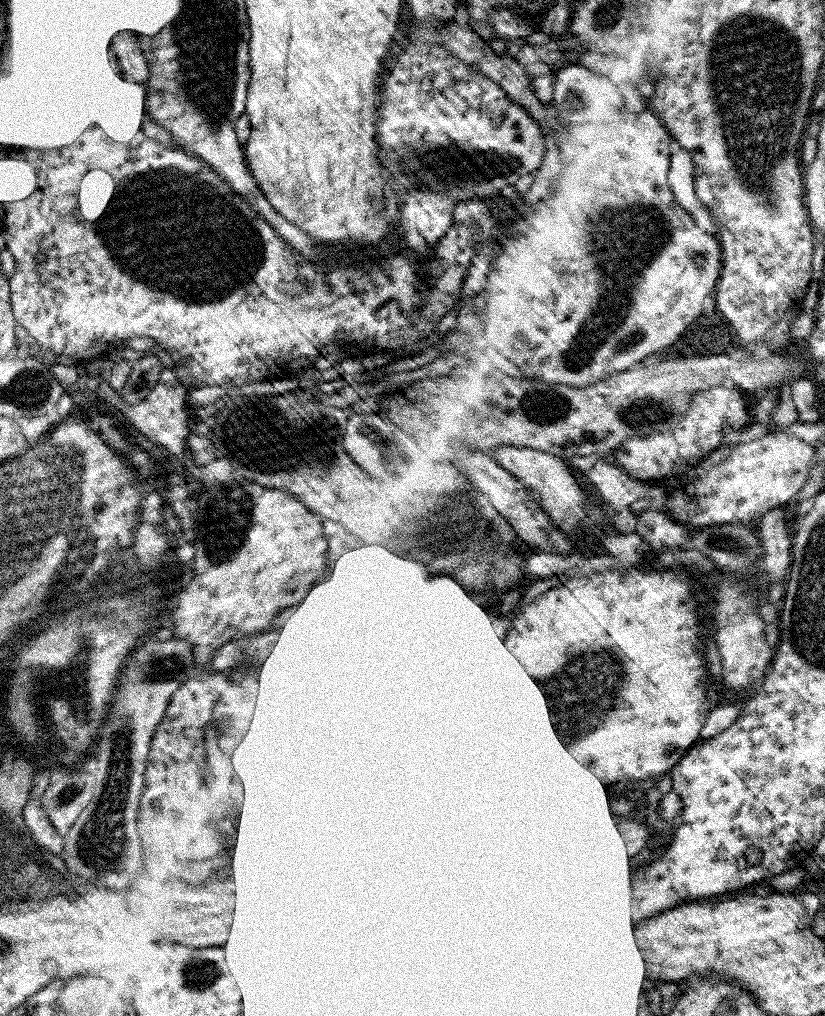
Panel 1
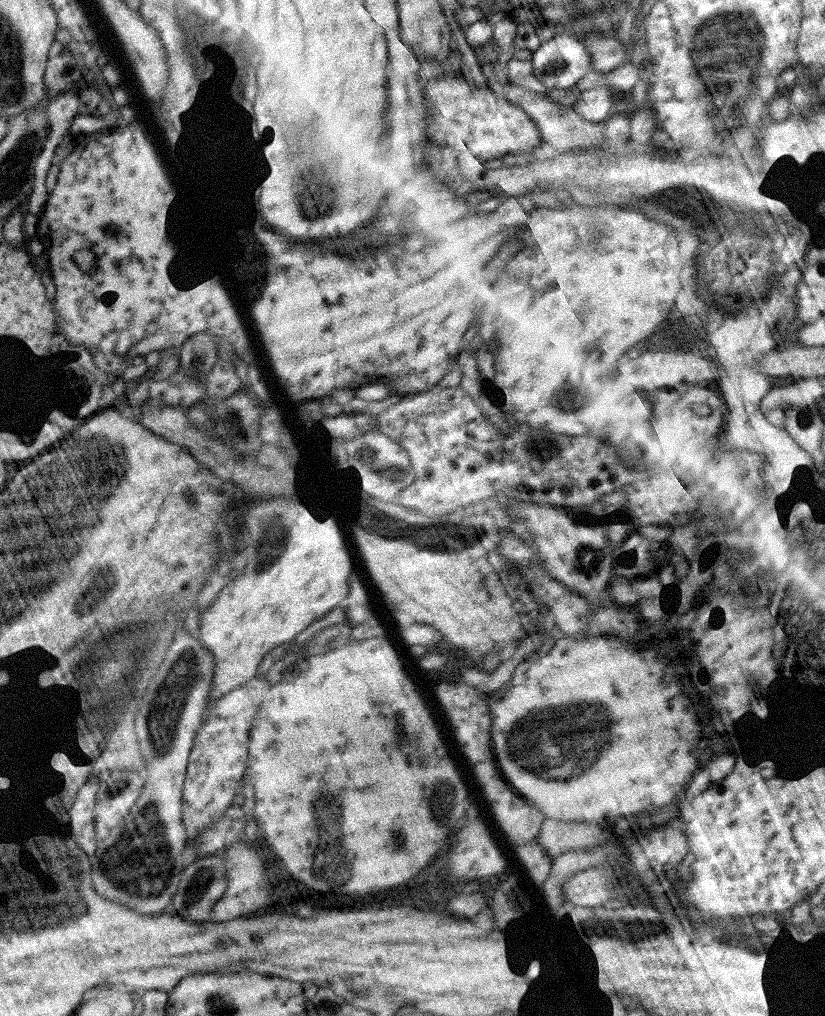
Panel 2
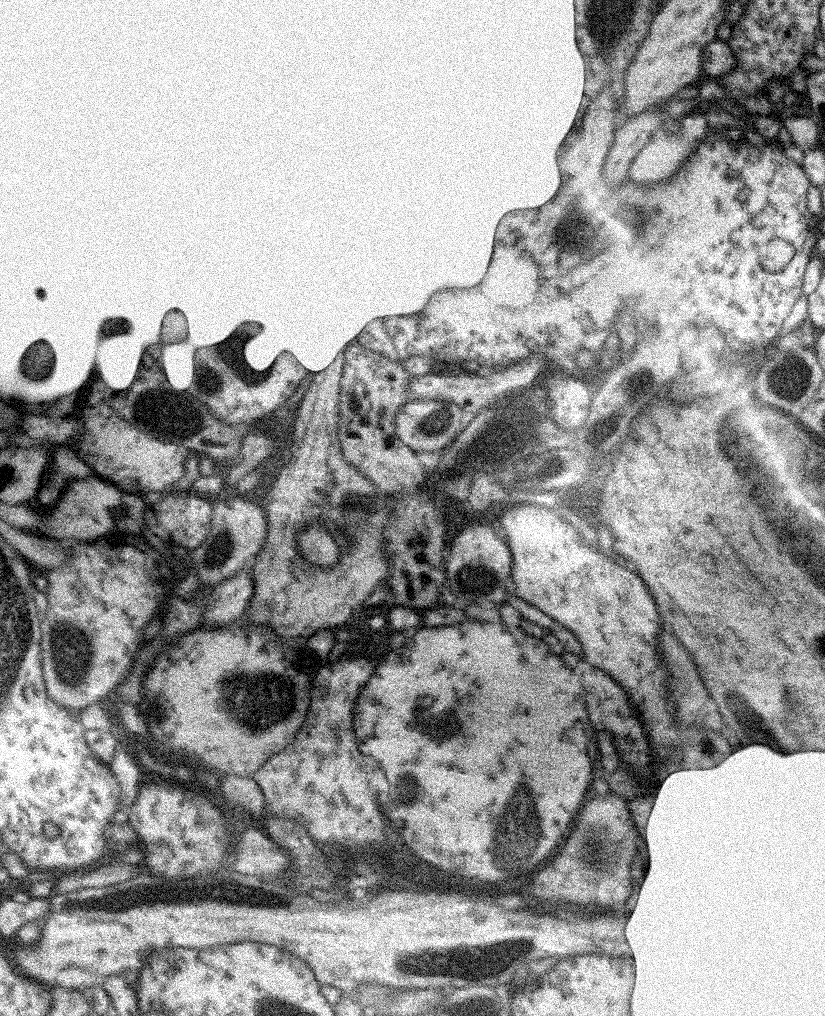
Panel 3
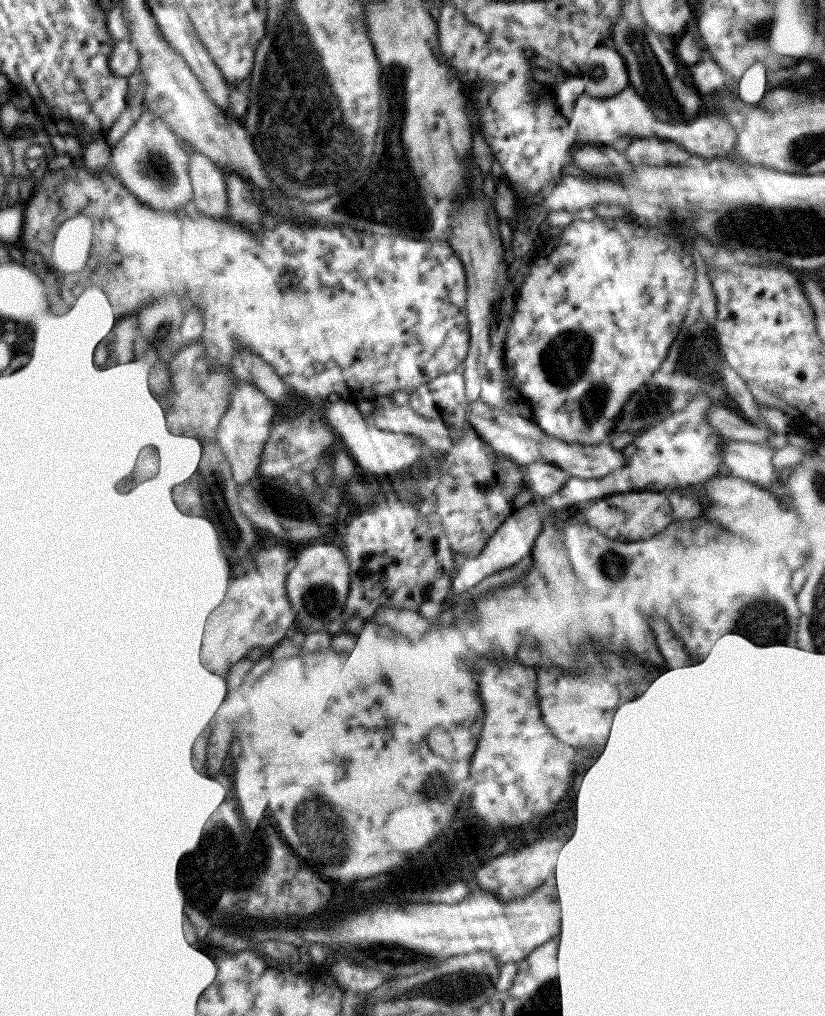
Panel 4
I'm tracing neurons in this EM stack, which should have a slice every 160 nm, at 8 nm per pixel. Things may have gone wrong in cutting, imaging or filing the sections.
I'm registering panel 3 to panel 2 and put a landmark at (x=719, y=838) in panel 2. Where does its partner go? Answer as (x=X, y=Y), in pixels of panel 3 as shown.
(x=105, y=804)

